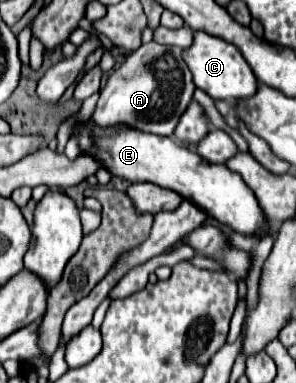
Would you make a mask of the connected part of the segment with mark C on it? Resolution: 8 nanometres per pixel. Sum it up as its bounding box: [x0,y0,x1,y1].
[183,32,257,100]

